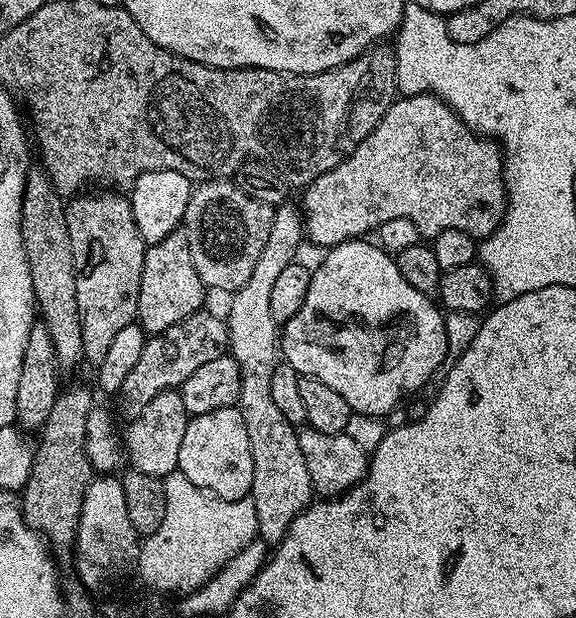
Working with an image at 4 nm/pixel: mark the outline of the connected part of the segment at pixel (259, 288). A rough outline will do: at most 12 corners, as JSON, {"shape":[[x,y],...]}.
{"shape":[[275,206],[266,247],[226,312],[254,459],[258,537],[279,543],[314,500],[297,426],[270,396],[270,291],[306,237]]}

